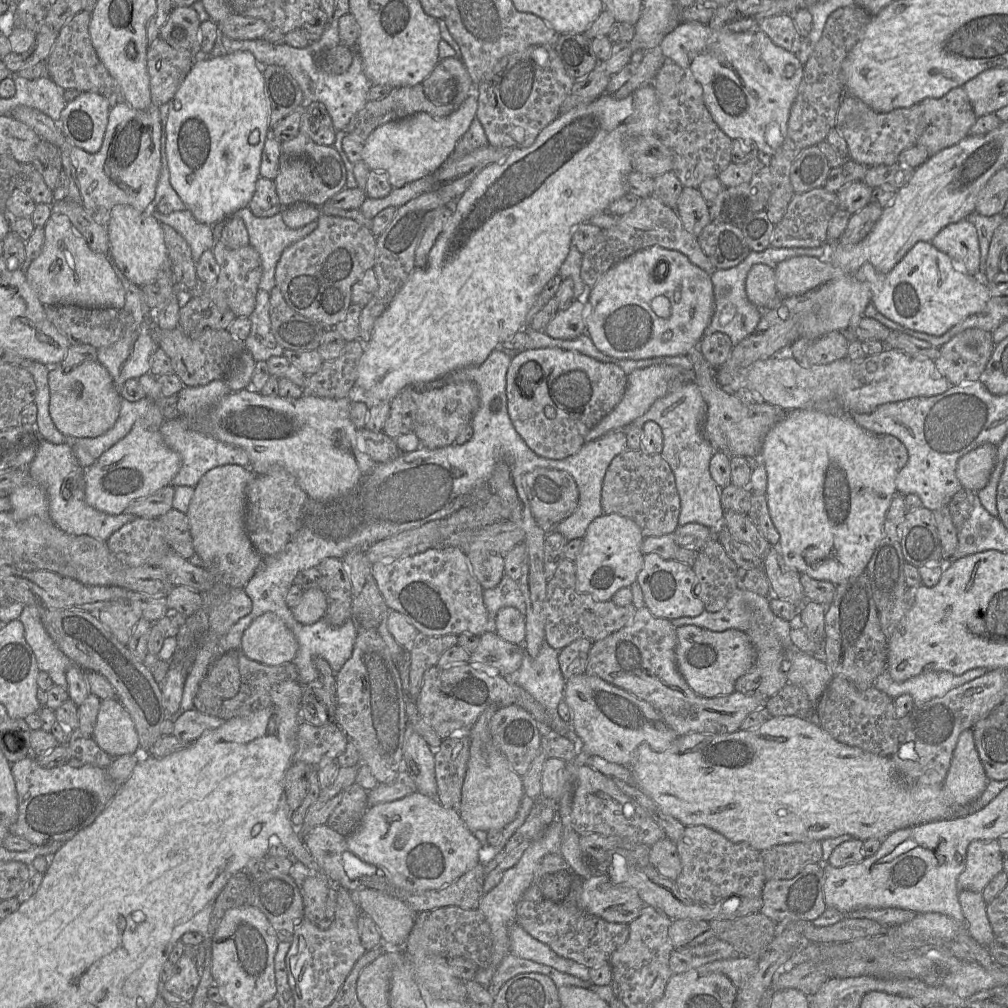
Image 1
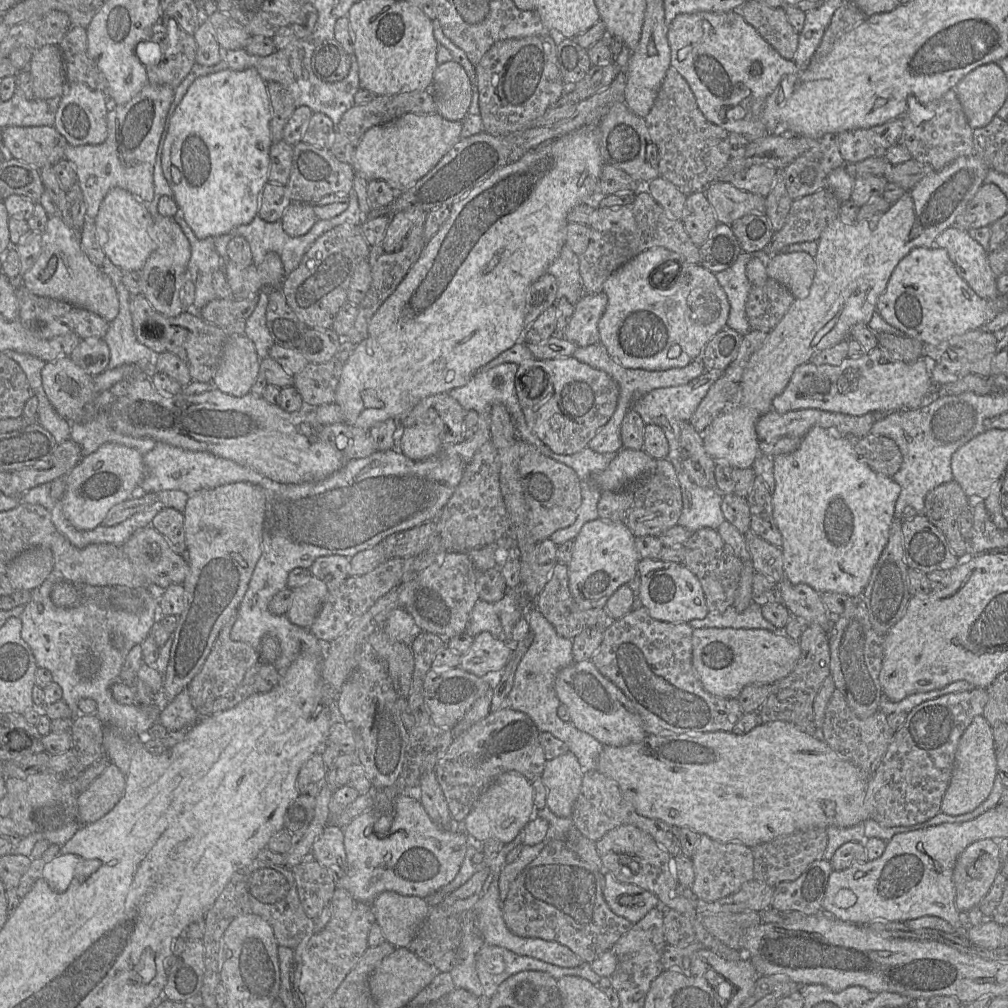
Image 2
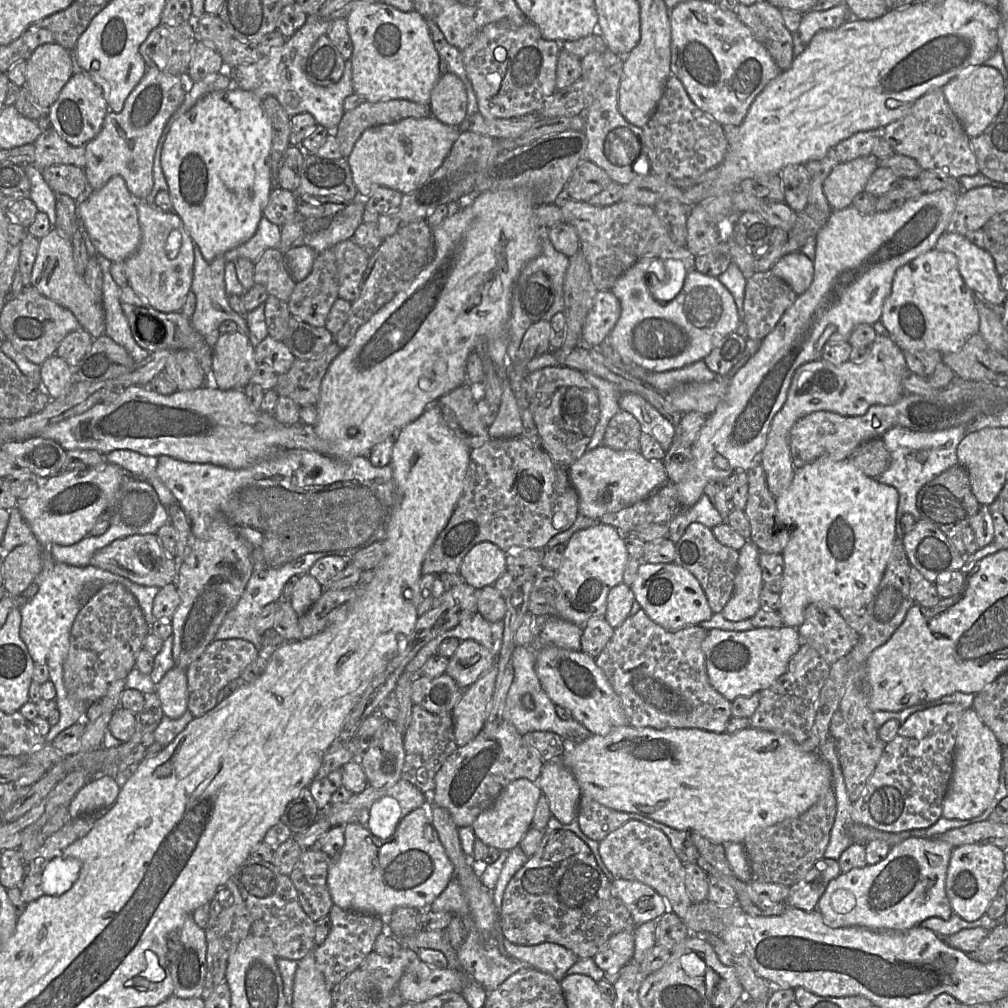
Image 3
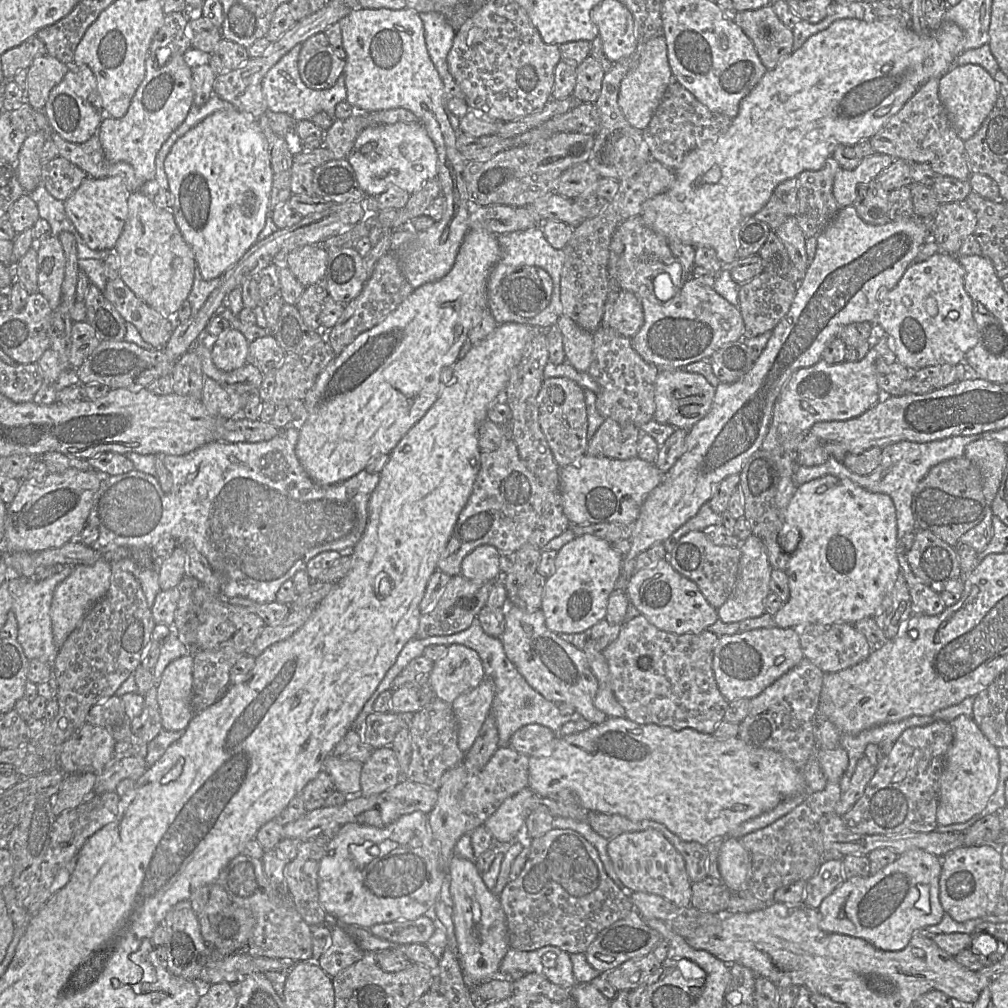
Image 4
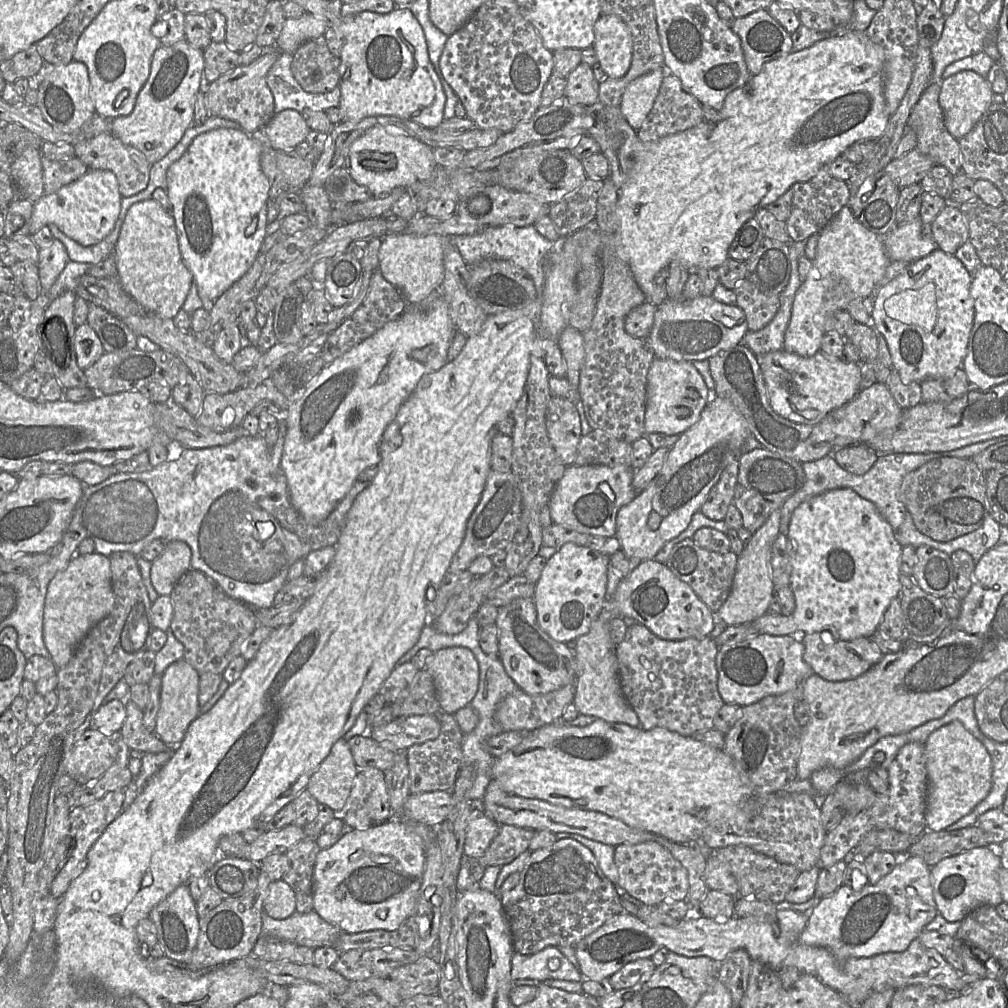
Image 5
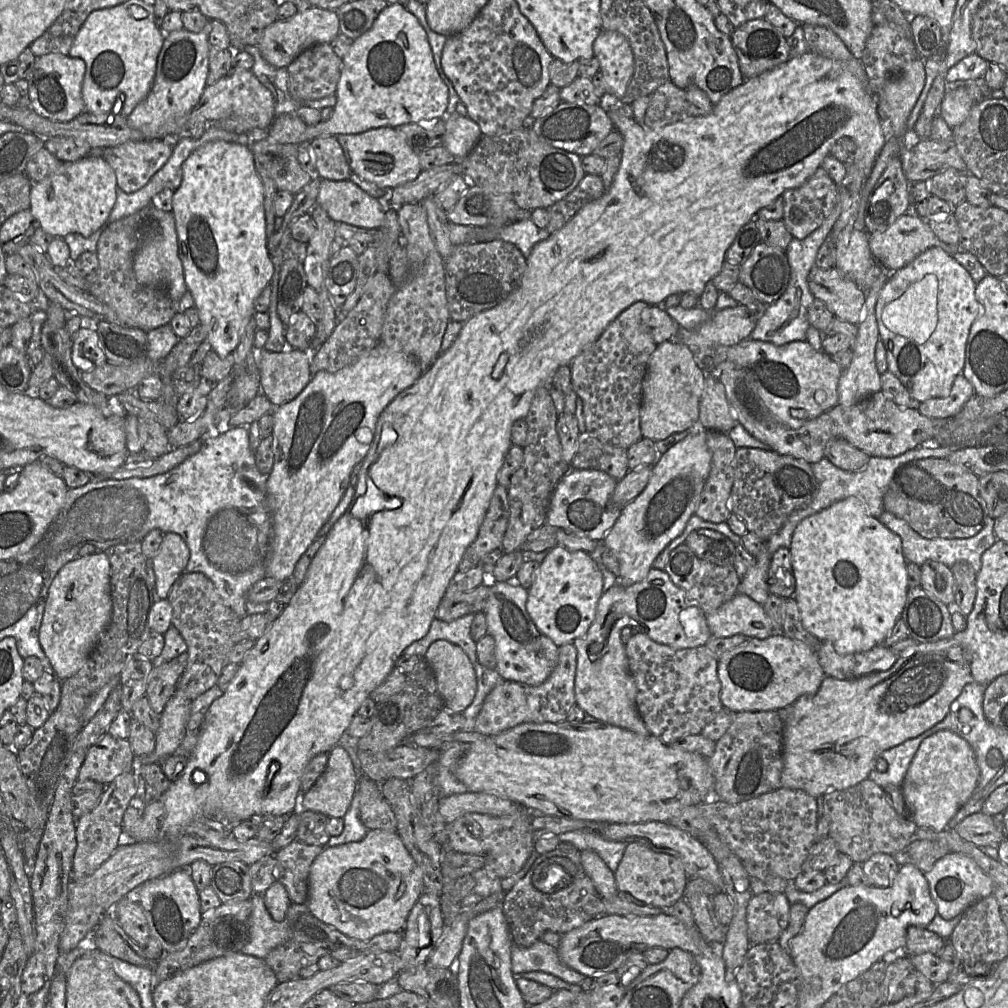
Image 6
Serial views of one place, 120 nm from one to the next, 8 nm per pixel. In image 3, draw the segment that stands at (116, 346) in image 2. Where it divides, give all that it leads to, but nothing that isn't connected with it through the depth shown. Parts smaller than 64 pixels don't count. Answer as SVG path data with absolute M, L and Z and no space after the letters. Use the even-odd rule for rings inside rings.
M97 256L103 275L102 305L105 314L104 335L123 346L135 362L146 358L149 351L140 347L134 340L128 320L120 304L120 287L114 282L111 273L111 261L104 256Z

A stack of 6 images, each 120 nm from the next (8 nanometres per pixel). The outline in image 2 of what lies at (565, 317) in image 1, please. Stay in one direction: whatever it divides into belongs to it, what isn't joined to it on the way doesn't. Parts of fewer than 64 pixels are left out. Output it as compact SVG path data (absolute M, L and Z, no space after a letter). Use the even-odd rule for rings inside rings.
M604 292L584 294L574 306L573 315L564 330L563 338L585 347L599 343L598 322L608 303Z

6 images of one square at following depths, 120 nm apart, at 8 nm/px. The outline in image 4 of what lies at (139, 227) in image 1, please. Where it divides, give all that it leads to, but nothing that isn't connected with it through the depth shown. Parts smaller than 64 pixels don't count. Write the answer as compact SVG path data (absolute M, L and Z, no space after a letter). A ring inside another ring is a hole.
M119 176L105 178L86 177L78 189L64 202L66 214L76 231L92 250L114 251L116 242L128 219L128 191Z

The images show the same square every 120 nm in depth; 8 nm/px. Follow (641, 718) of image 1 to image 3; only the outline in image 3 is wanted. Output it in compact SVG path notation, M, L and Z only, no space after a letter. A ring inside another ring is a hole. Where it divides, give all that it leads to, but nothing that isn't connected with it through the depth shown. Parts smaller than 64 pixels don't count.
M554 645L540 649L536 673L542 688L555 705L571 712L572 719L594 735L608 735L614 728L629 725L618 695L613 690L595 658L583 651L571 651Z

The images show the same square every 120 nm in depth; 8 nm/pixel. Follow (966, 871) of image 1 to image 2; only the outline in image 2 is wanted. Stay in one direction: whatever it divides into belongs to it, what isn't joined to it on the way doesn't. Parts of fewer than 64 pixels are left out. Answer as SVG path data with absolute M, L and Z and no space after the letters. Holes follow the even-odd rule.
M984 839L970 844L957 858L953 871L959 912L967 913L978 906L1000 872L998 841Z

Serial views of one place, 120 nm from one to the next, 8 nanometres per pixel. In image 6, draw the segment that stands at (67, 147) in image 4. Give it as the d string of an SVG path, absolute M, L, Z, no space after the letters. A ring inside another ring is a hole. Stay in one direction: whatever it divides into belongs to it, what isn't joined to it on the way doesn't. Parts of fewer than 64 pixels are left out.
M168 140L127 141L103 148L102 158L113 169L117 187L125 193L143 188L173 151L173 145Z

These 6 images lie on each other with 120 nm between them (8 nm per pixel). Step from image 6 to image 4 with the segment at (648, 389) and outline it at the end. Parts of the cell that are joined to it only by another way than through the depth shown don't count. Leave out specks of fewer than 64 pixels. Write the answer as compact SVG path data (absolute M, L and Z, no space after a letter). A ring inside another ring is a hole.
M659 369L655 382L655 413L653 419L676 429L690 430L711 409L715 387L705 377L682 369Z

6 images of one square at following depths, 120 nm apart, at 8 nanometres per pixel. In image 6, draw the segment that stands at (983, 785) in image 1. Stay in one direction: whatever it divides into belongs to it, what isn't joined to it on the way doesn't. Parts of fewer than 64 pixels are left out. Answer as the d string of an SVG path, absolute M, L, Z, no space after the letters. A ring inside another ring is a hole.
M941 730L924 739L905 774L901 792L905 801L906 815L919 827L930 828L936 832L946 830L948 822L969 800L979 779L979 767L970 744L960 735Z

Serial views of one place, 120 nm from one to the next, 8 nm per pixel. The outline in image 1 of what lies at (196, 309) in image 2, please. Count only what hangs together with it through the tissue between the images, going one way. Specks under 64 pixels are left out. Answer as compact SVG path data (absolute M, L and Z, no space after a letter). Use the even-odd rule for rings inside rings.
M189 210L173 211L168 215L160 214L158 211L151 214L161 224L174 228L186 240L195 263L199 261L203 252L213 249L212 226L197 221Z

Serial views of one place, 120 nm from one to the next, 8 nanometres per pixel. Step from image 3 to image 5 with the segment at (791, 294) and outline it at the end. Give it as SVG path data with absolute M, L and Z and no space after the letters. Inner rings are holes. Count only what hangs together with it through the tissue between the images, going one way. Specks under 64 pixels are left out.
M748 279L738 282L733 290L736 294L736 305L744 311L750 331L764 328L780 307L780 295L767 295Z

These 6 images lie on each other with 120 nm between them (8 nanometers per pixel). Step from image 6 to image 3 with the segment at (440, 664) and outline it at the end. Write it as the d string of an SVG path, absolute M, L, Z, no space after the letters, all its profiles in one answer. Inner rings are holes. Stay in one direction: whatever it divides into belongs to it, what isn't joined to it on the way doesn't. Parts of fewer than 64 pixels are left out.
M463 640L449 657L445 673L453 678L460 688L466 689L490 670L496 658L497 656L476 641Z

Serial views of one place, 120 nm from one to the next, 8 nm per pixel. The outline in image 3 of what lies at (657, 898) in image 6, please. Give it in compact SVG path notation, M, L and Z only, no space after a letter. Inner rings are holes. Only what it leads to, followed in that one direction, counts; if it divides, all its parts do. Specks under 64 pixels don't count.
M629 820L599 842L599 853L615 878L650 886L665 899L669 911L680 919L685 917L693 902L685 886L684 864L663 832L637 820Z

